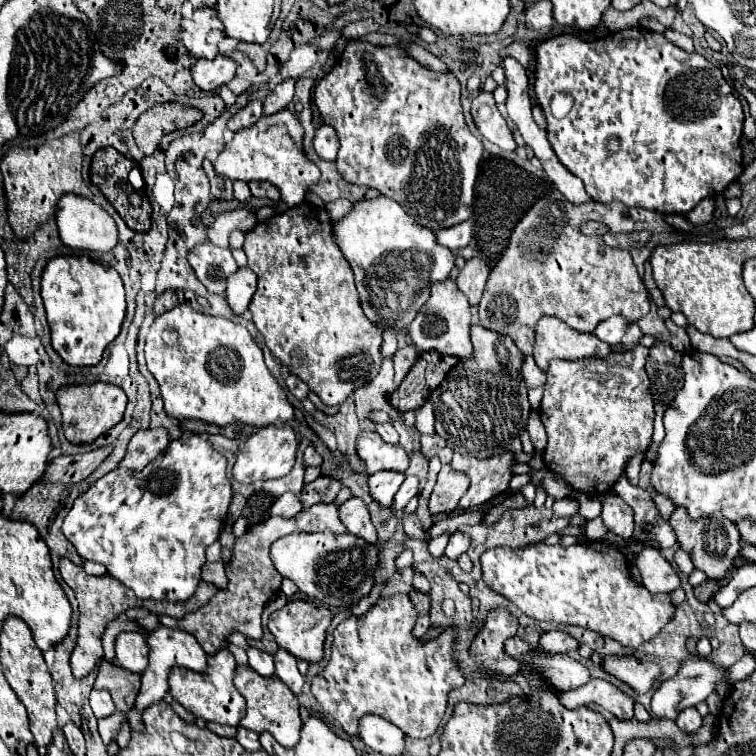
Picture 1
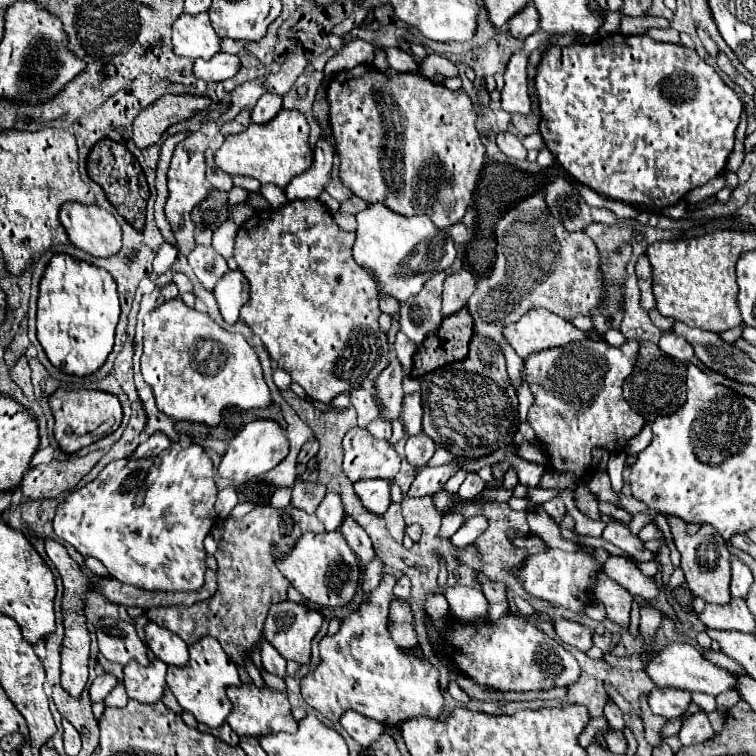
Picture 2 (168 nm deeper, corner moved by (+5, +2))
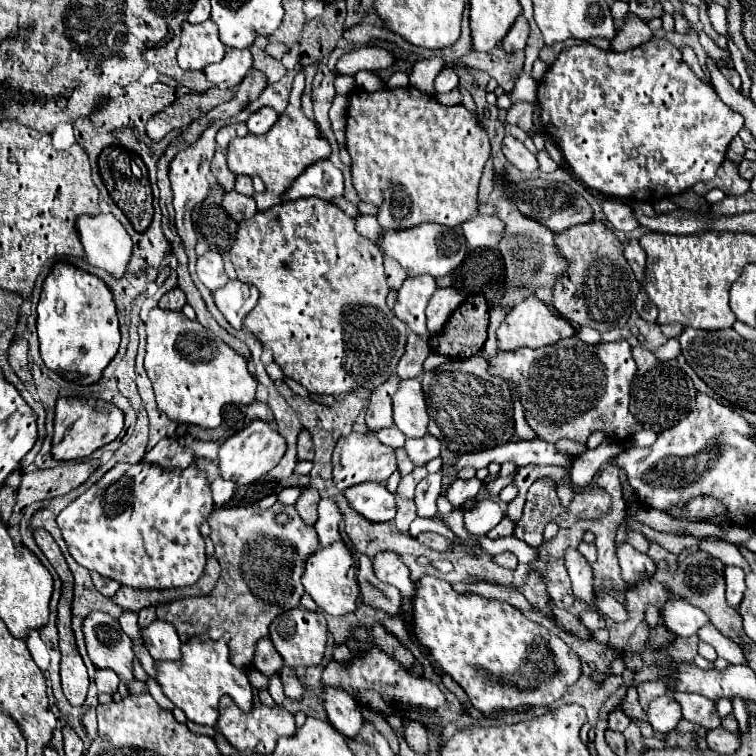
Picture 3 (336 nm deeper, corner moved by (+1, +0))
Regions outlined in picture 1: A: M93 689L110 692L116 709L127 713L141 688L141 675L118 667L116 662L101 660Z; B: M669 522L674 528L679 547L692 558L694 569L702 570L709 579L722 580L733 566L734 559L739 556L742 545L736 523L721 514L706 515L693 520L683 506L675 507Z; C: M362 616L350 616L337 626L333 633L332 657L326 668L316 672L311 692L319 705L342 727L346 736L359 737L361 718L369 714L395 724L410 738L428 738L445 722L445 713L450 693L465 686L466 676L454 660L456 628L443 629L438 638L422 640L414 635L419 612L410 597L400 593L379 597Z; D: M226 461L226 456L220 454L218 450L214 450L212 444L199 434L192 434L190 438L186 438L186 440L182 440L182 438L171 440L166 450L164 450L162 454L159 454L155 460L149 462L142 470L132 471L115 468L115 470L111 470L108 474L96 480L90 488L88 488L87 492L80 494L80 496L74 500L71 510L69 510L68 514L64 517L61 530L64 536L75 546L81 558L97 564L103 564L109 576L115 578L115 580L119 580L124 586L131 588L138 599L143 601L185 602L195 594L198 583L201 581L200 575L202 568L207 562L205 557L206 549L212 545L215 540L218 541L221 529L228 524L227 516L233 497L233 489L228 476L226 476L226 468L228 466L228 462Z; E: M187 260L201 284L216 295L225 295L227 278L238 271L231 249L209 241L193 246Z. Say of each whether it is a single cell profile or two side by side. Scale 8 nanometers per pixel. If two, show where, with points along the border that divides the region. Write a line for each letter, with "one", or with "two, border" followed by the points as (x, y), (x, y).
A: one
B: one
C: one
D: one
E: one

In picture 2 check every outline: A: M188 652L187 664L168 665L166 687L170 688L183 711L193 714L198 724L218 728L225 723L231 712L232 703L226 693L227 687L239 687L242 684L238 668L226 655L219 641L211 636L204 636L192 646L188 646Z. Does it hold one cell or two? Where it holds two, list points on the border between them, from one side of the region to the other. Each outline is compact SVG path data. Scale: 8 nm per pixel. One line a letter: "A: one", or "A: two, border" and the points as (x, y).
A: one

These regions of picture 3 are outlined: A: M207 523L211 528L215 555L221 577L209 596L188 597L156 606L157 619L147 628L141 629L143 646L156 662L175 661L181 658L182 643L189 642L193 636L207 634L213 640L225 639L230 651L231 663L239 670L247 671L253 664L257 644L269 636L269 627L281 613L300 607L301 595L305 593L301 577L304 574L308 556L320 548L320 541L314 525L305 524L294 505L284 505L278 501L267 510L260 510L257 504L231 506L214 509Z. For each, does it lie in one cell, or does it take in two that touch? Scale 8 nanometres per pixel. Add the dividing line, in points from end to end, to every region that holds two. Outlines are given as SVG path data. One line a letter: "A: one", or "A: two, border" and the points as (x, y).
A: two, border (157, 619), (167, 621), (175, 630), (181, 643)

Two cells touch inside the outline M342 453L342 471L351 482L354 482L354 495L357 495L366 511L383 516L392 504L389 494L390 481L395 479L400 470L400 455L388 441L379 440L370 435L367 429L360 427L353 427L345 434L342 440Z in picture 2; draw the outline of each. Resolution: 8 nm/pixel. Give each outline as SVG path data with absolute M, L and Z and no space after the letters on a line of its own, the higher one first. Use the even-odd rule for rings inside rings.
M353 427L342 440L342 471L351 482L366 479L393 481L402 464L401 457L388 441L370 435L367 429Z
M366 479L354 482L354 495L373 515L383 516L392 504L390 498L391 483L383 479Z

